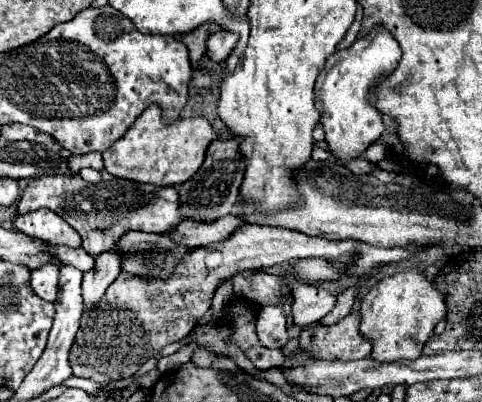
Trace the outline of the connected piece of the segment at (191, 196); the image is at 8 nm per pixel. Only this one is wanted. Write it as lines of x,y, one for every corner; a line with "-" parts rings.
230,138
226,142
214,140
206,150
206,160
198,174
188,182
178,186
180,194
180,216
184,220
194,222
216,222
216,218
224,218
232,212
232,206
238,202
240,184
244,178
244,160
238,150
238,138

